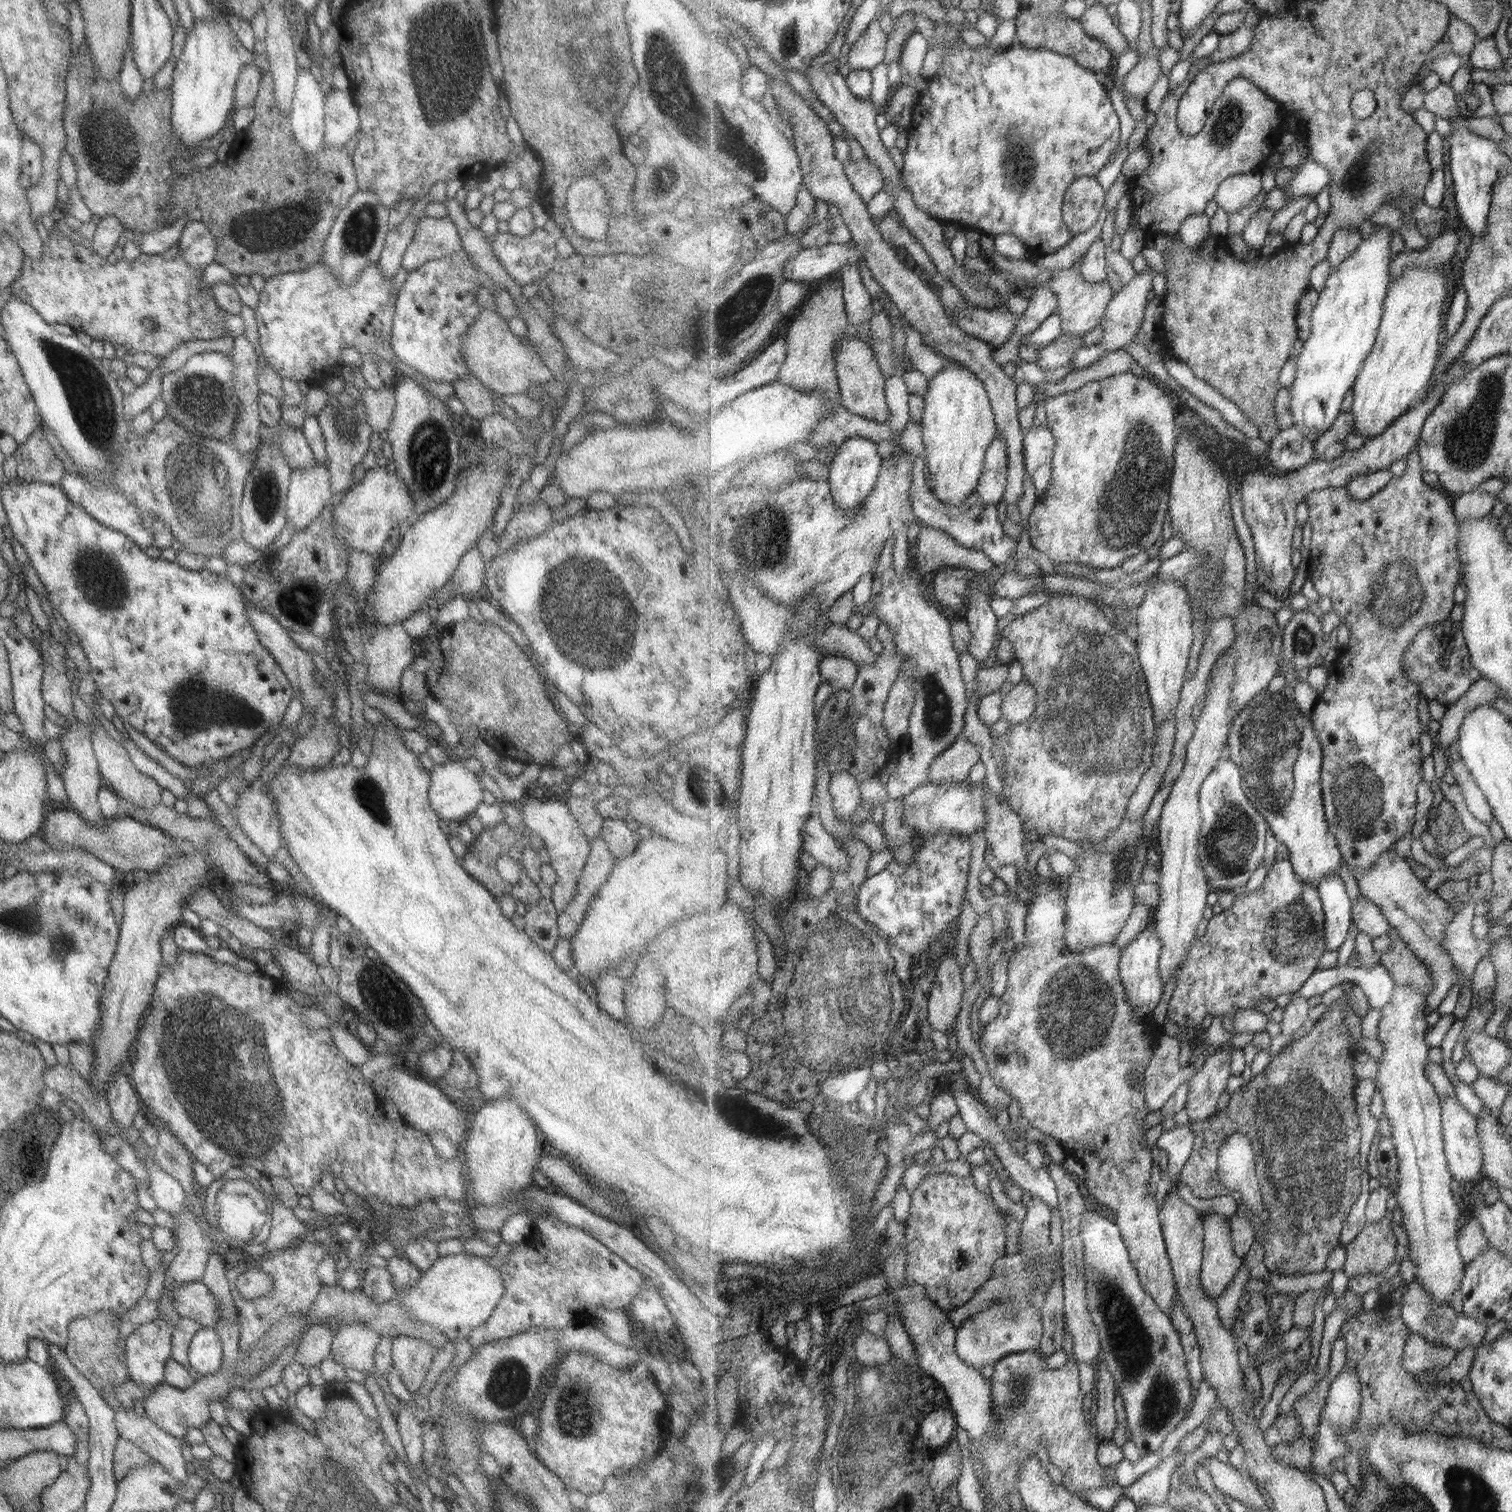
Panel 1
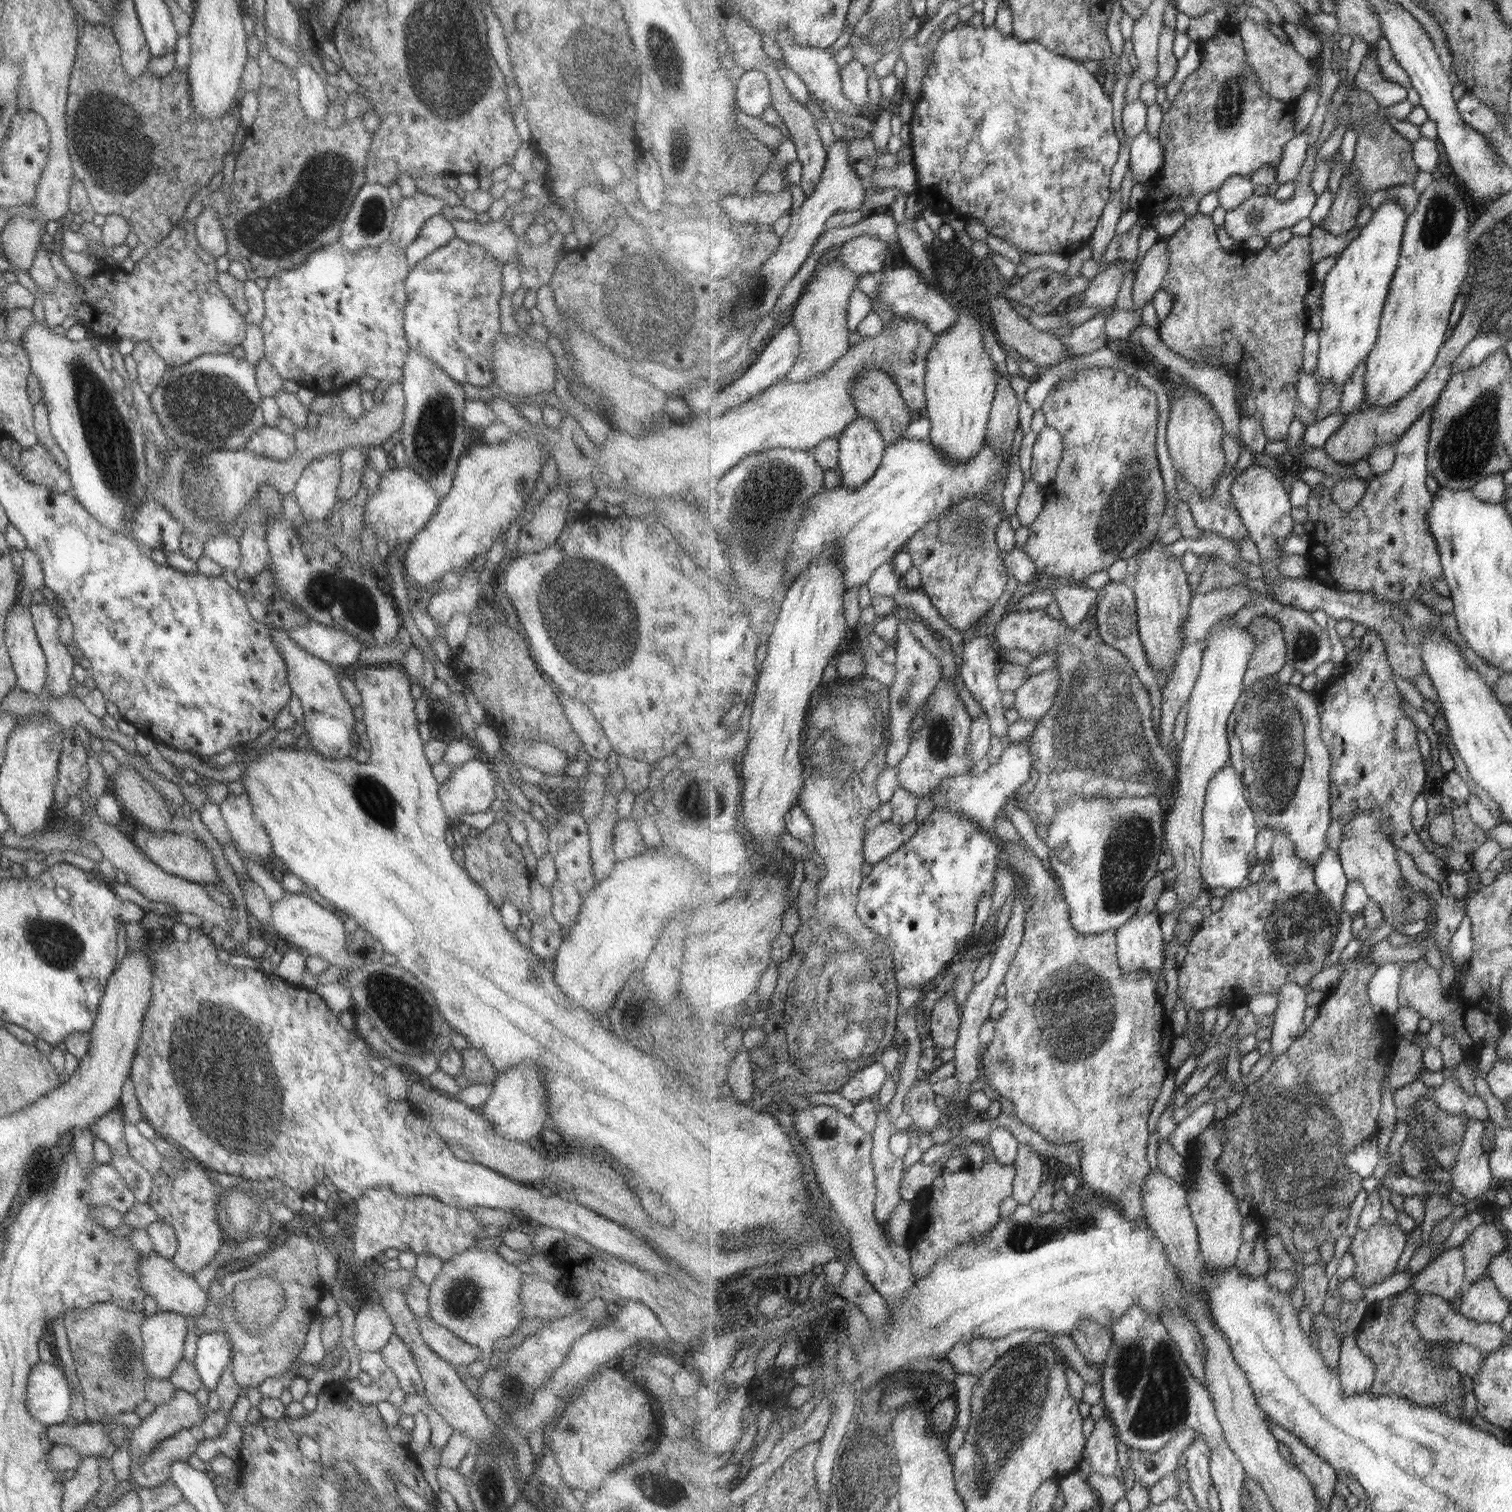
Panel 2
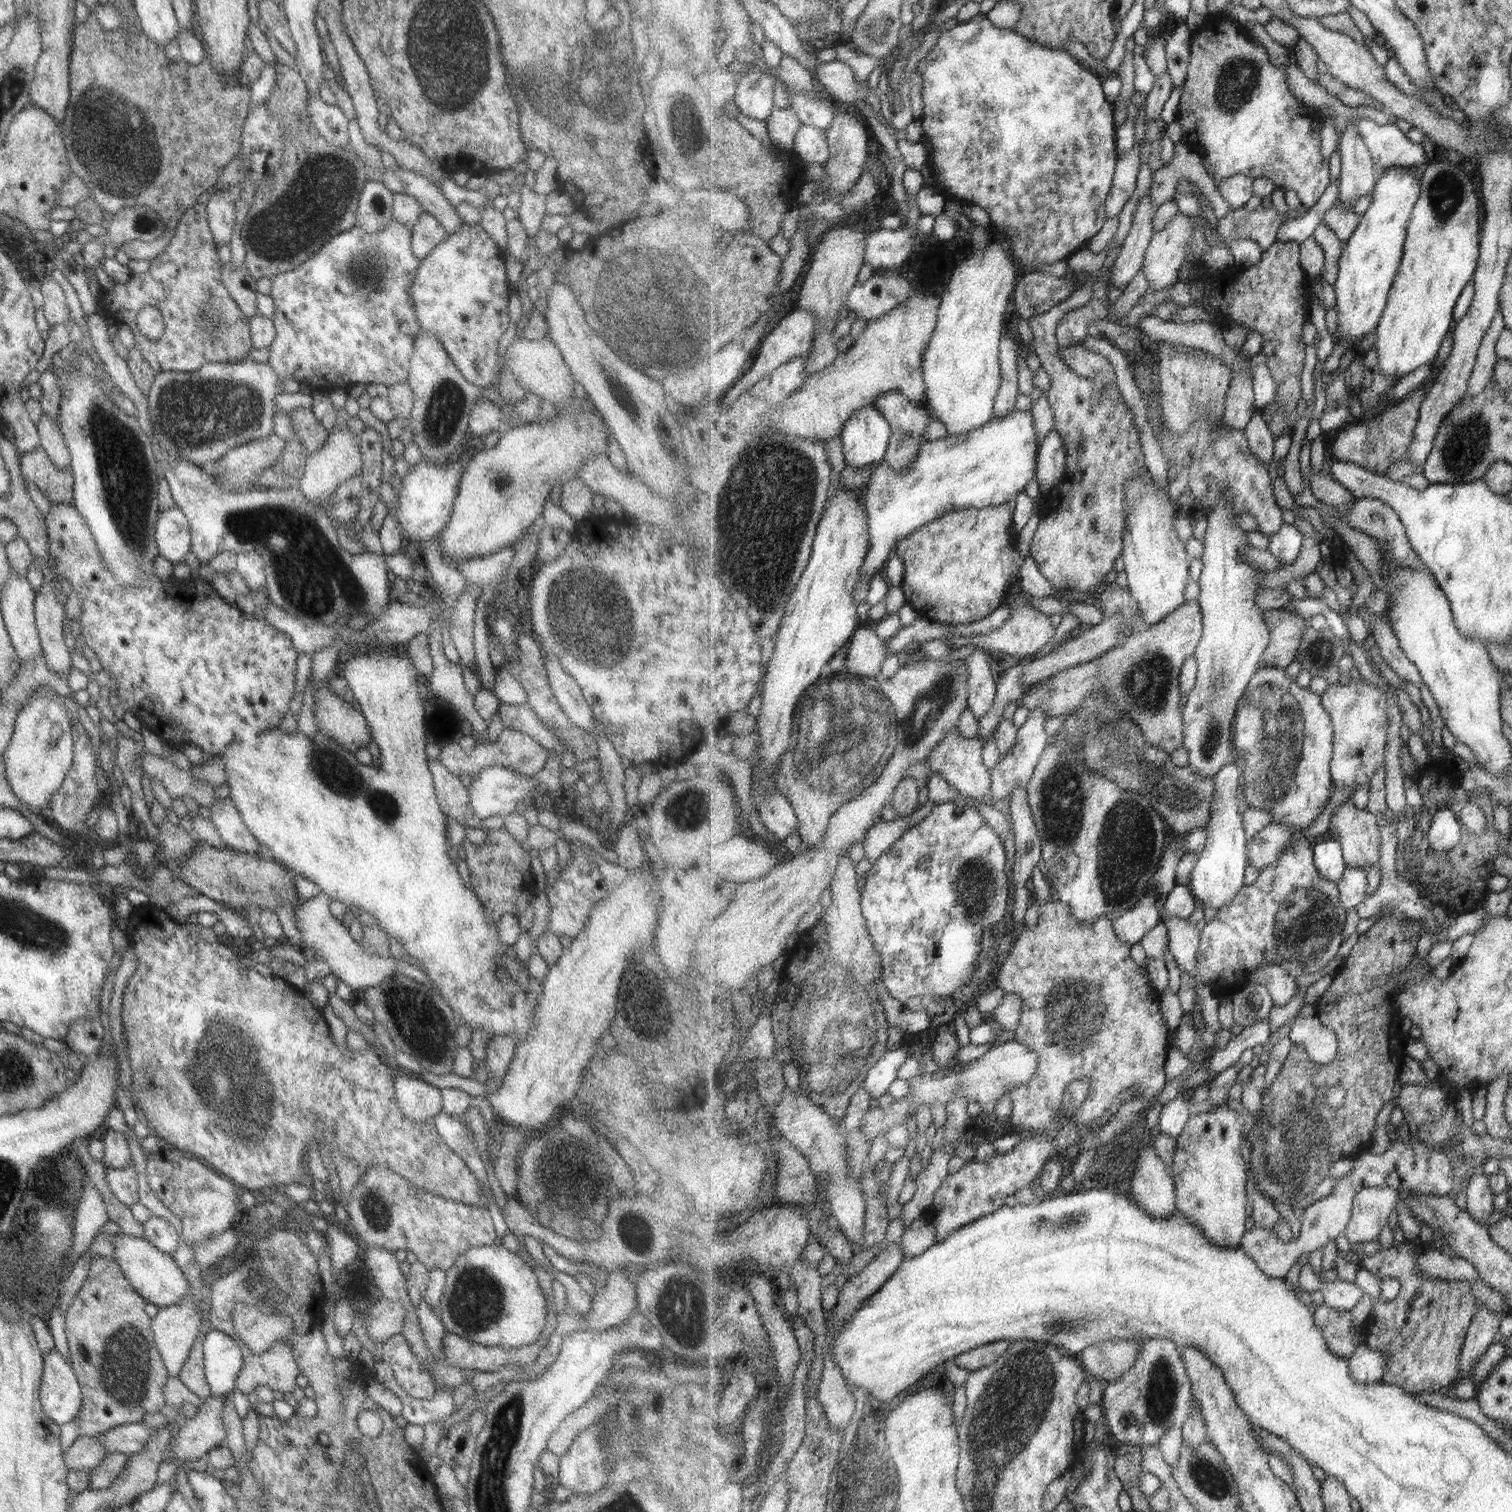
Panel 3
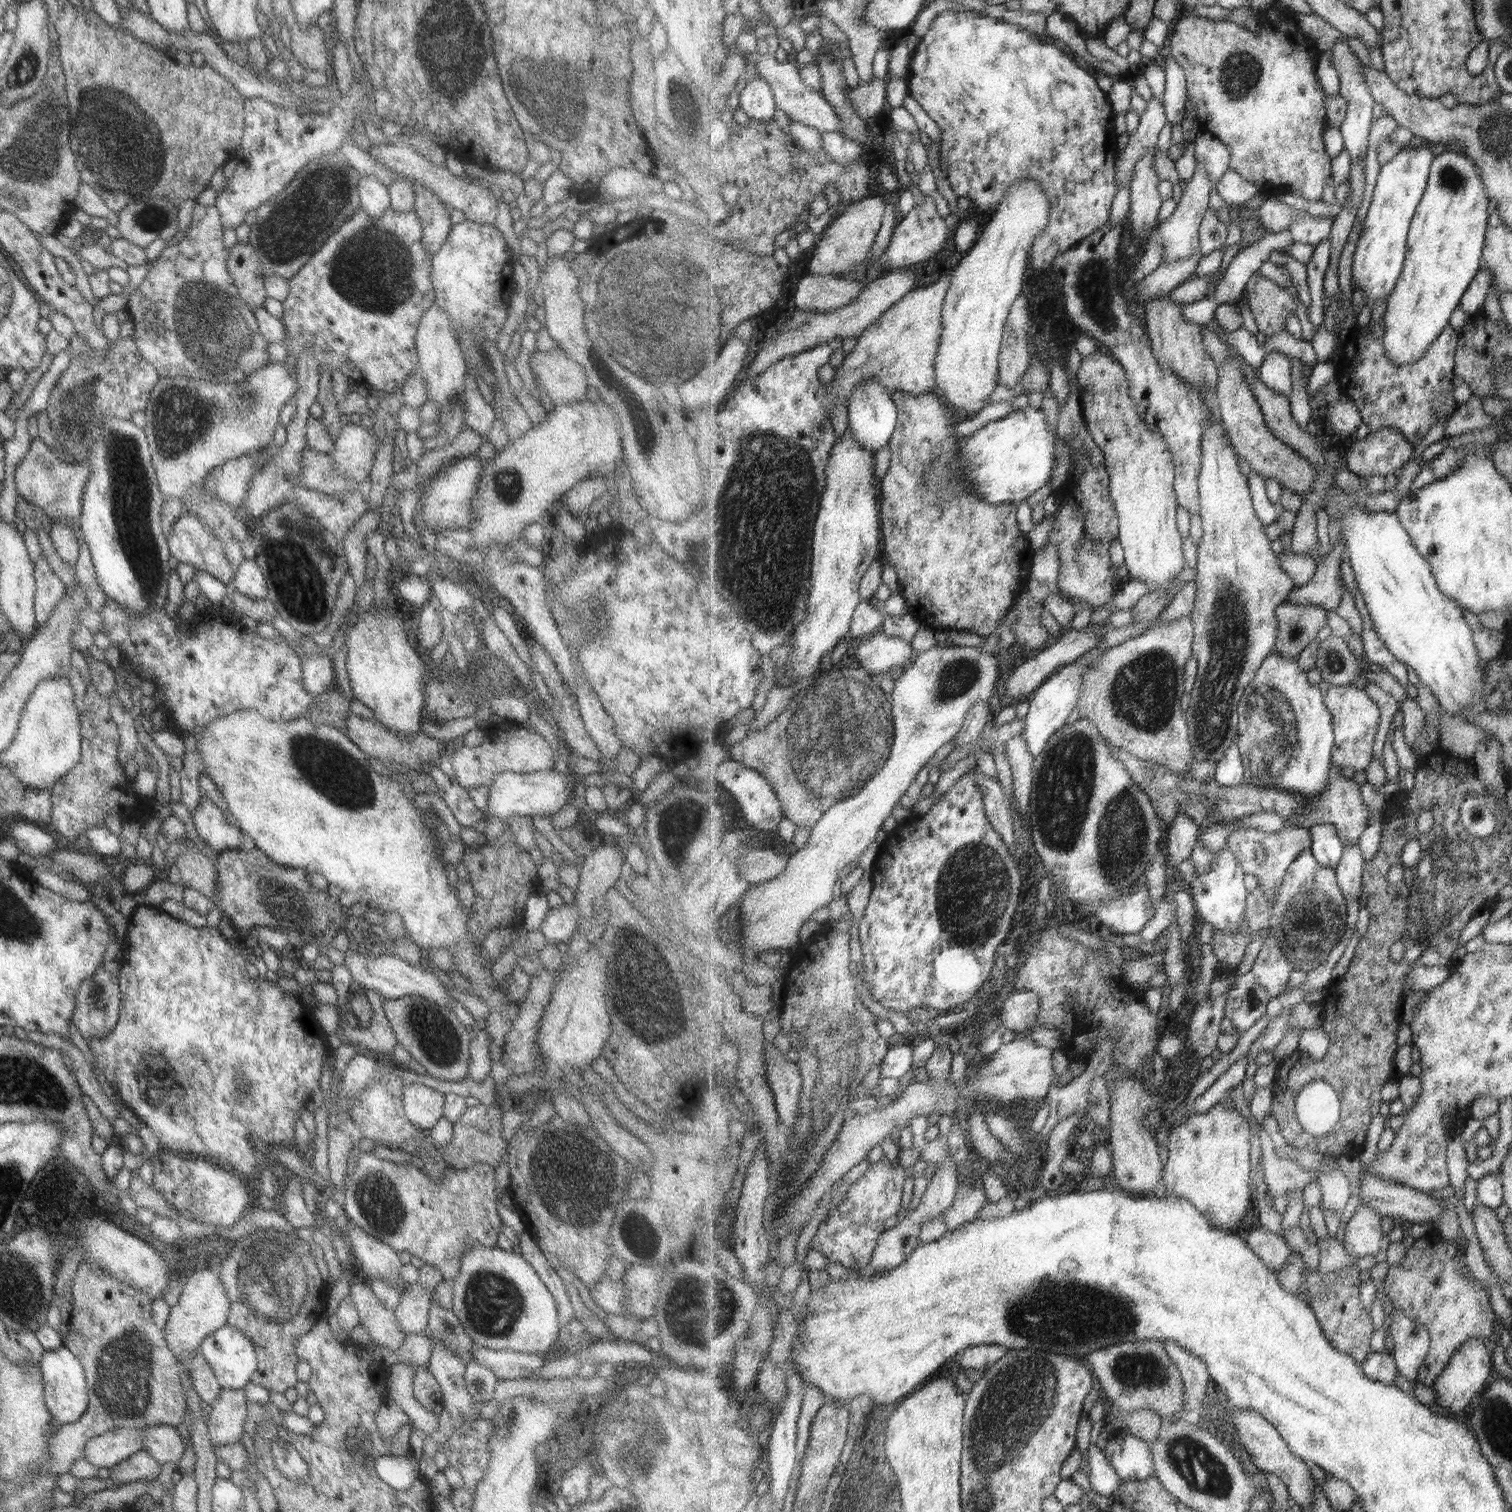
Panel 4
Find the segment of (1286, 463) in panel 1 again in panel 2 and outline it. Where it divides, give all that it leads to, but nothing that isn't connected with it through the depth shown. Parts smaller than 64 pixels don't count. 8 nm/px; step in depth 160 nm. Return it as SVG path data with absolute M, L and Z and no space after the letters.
M1295 417L1295 422L1292 422L1290 426L1286 452L1291 454L1293 462L1300 470L1315 469L1323 472L1326 476L1334 476L1337 480L1349 480L1356 477L1353 468L1335 462L1325 448L1307 447L1304 443L1305 431L1306 426Z

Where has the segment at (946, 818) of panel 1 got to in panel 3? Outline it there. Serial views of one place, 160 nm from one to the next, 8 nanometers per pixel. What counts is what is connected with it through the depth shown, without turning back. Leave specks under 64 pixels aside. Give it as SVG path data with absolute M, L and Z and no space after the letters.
M1037 707L1035 710L1030 711L1027 722L1018 730L1016 745L1013 747L1012 752L1003 755L1002 761L991 769L991 794L993 794L994 803L1003 799L1010 802L1019 785L1026 787L1029 784L1042 754L1046 752L1046 748L1051 744L1051 737L1047 732L1047 720L1049 718L1050 714L1042 708Z

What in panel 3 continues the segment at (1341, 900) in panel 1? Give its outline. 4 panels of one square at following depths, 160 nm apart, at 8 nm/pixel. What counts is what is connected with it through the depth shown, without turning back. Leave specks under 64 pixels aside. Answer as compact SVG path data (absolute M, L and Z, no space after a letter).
M1329 834L1322 837L1313 845L1315 866L1319 872L1329 880L1338 883L1348 865L1345 862L1343 846L1341 842L1332 838Z

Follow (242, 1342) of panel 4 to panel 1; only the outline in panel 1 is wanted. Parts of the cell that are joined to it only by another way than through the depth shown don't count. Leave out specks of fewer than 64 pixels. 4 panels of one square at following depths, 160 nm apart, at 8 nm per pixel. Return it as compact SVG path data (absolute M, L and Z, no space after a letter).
M212 1328L195 1330L187 1344L187 1362L197 1374L213 1374L221 1367L222 1347L219 1336Z

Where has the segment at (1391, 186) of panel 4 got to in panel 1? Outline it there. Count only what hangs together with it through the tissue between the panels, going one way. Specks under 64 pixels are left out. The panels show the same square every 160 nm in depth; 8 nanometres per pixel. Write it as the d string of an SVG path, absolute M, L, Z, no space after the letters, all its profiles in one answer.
M1371 227L1371 235L1365 238L1358 250L1328 275L1311 318L1311 337L1304 342L1301 354L1296 357L1297 379L1295 379L1289 395L1293 426L1300 428L1314 441L1322 437L1338 420L1338 416L1342 413L1345 396L1354 389L1366 359L1370 357L1378 342L1379 328L1384 314L1384 302L1392 283L1391 263L1395 260L1396 254L1393 254L1393 250L1391 250L1393 229L1376 227L1376 230Z

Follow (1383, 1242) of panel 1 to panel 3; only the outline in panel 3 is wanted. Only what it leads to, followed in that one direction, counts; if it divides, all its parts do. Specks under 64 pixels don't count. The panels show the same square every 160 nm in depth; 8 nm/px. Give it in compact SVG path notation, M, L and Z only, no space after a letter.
M1397 1242L1391 1247L1381 1248L1374 1255L1361 1255L1358 1264L1362 1266L1362 1269L1373 1272L1381 1280L1395 1278L1403 1285L1399 1297L1395 1300L1373 1303L1370 1316L1363 1327L1366 1329L1366 1345L1385 1353L1388 1363L1382 1382L1402 1386L1408 1393L1414 1395L1423 1392L1443 1392L1445 1388L1451 1388L1463 1379L1461 1375L1462 1348L1471 1323L1477 1315L1479 1304L1478 1299L1471 1292L1471 1283L1435 1279L1423 1274L1418 1265L1421 1252L1422 1250L1415 1251L1413 1245L1407 1242Z

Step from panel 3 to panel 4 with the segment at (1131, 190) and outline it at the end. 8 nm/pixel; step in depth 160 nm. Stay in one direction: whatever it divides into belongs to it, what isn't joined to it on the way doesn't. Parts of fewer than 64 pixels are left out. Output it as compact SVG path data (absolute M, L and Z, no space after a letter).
M1151 98L1147 109L1139 116L1140 124L1130 136L1125 148L1119 152L1116 167L1118 187L1129 185L1134 177L1135 167L1141 157L1157 148L1160 135L1168 124L1166 107L1158 98Z

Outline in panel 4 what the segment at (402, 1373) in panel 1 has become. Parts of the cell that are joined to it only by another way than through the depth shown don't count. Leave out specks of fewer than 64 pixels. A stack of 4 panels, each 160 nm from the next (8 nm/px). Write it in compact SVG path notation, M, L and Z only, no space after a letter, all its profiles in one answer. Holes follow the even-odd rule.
M351 1284L347 1297L359 1314L359 1325L367 1332L370 1341L395 1352L403 1342L404 1333L397 1328L391 1311L385 1309L365 1284ZM407 1365L409 1368L414 1370L414 1377L412 1380L412 1393L413 1398L423 1407L425 1410L432 1412L436 1416L441 1412L441 1393L436 1380L431 1376L431 1373L426 1368L419 1367L411 1367L411 1365Z

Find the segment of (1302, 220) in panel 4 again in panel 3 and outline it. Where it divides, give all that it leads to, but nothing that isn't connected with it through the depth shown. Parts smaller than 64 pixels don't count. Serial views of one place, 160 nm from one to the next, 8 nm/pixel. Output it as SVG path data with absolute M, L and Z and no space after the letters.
M1326 222L1317 227L1312 237L1323 247L1323 254L1325 254L1325 266L1323 266L1323 272L1320 275L1328 284L1334 285L1345 242L1333 232L1333 229L1327 226Z

